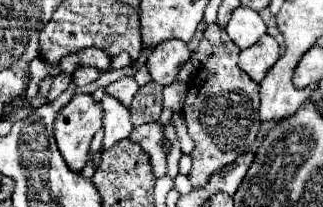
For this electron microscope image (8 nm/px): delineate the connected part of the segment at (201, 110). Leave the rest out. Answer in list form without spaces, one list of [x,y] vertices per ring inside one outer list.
[[[216,23],[208,25],[204,35],[214,45],[214,53],[198,69],[184,103],[184,119],[188,125],[188,133],[196,143],[196,149],[190,155],[194,161],[194,167],[190,171],[190,183],[194,187],[204,187],[212,173],[234,163],[242,153],[248,153],[260,129],[260,87],[236,65],[240,49],[232,43],[232,39],[228,39],[226,31],[220,31]]]

